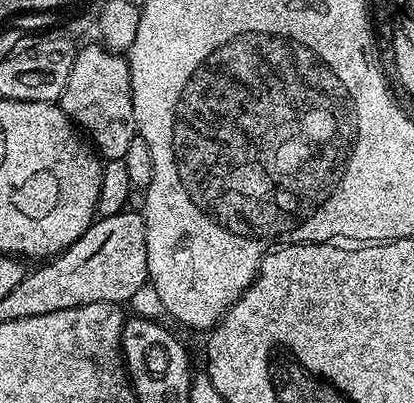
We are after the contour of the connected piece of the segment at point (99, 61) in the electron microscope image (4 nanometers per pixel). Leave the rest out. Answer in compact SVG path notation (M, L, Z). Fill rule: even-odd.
M102 44L80 45L76 49L73 68L69 68L69 80L65 80L65 88L61 92L57 105L67 113L72 123L86 135L90 145L104 159L122 159L129 148L129 140L133 140L137 136L135 113L133 112L133 92L131 91L130 61L122 53L108 50Z

